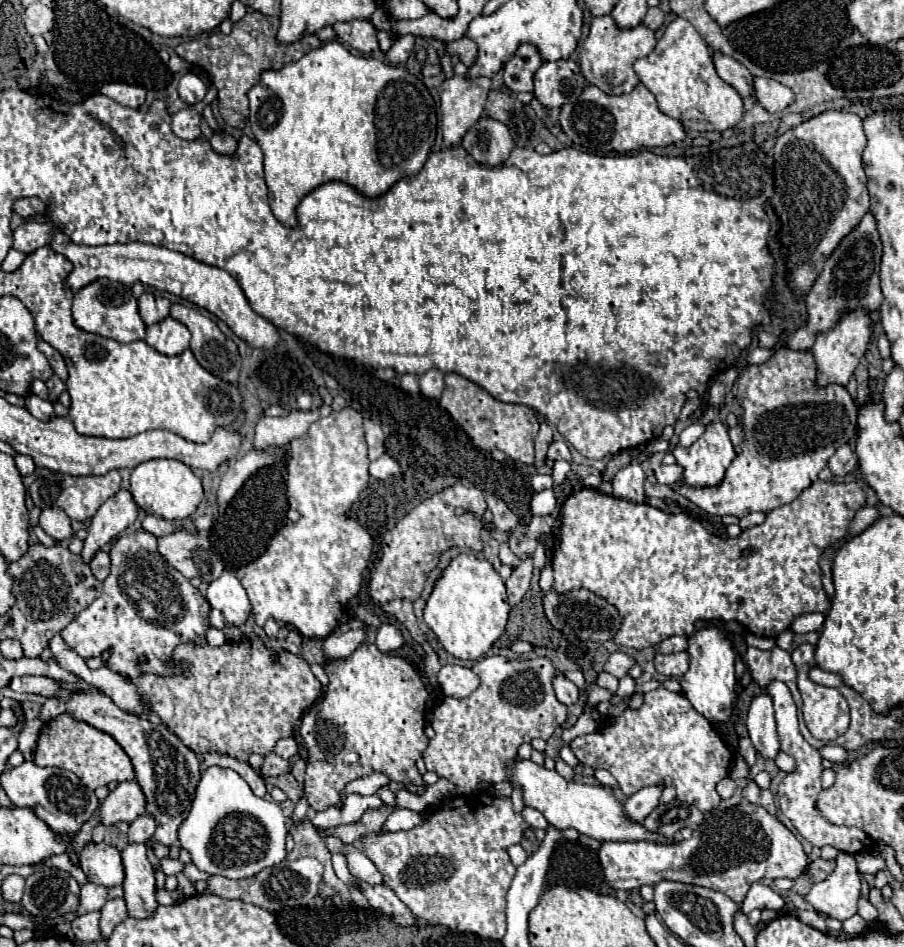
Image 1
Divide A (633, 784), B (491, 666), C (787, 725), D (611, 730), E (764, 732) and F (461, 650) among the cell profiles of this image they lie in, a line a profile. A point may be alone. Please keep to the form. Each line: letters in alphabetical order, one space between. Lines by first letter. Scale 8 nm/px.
A D
B
C
E
F

